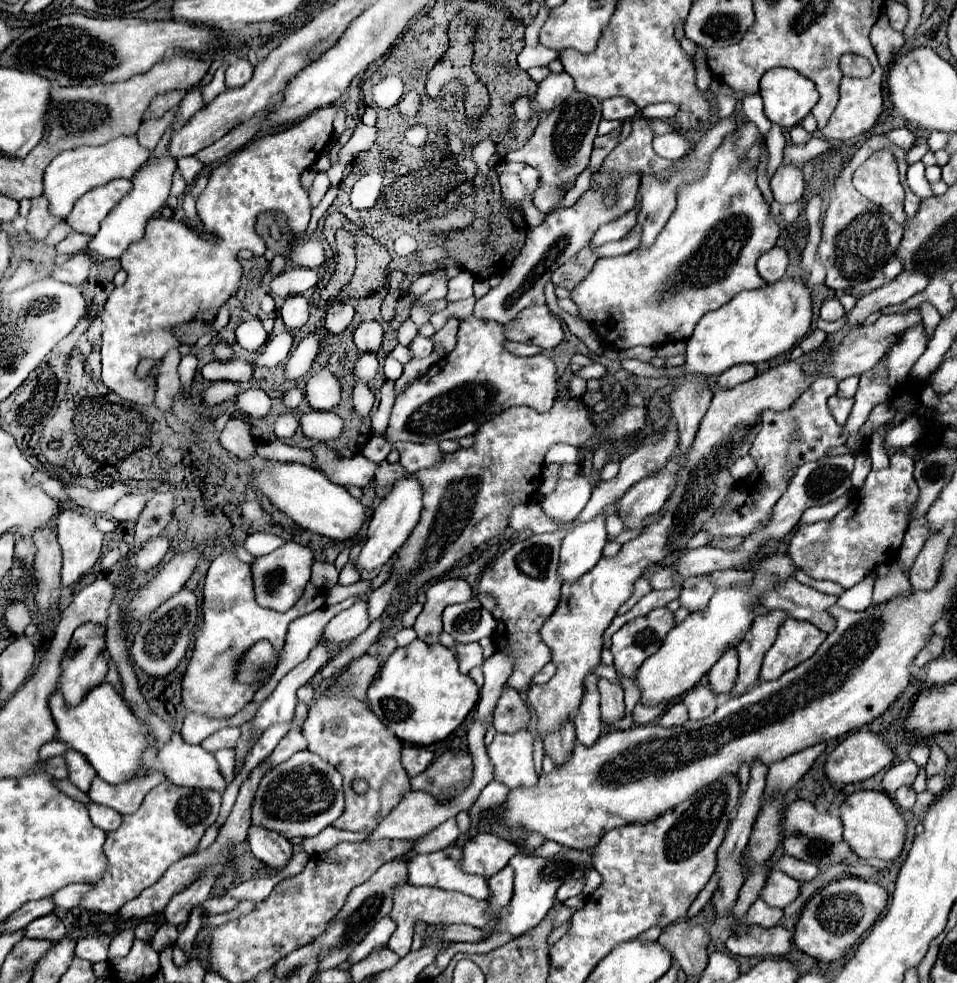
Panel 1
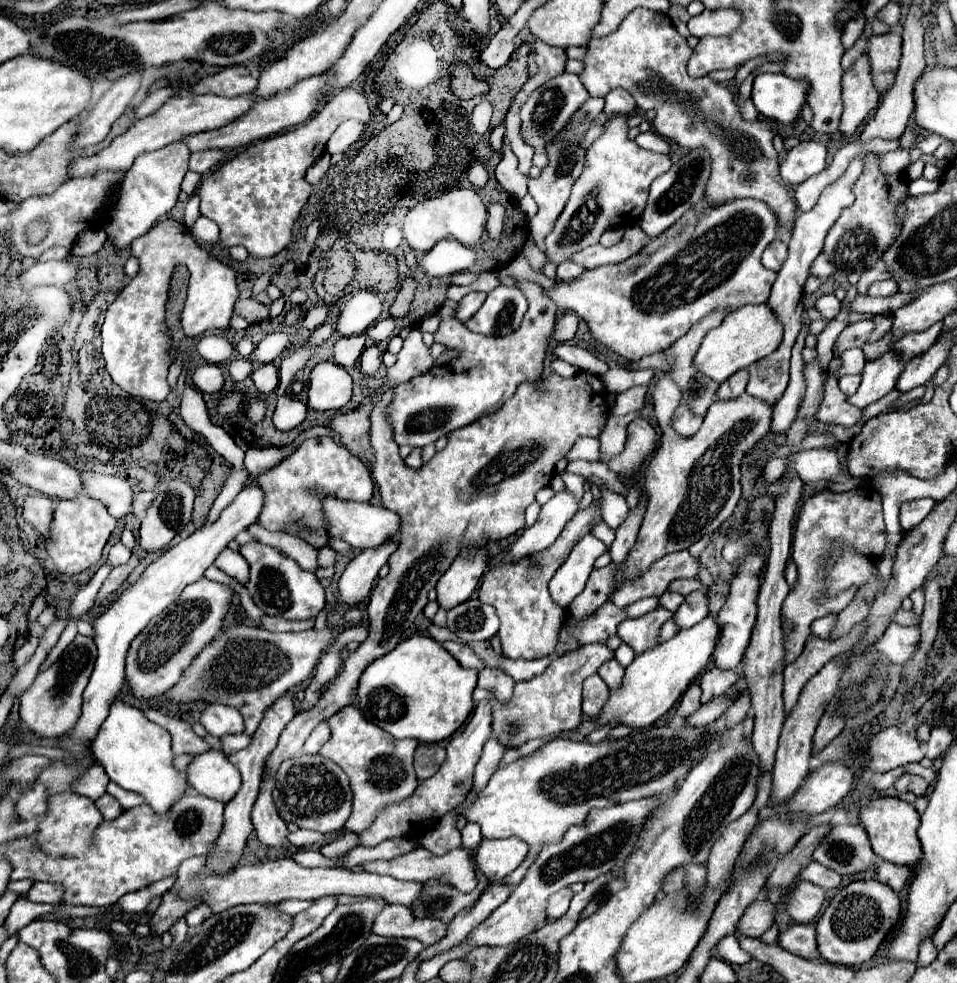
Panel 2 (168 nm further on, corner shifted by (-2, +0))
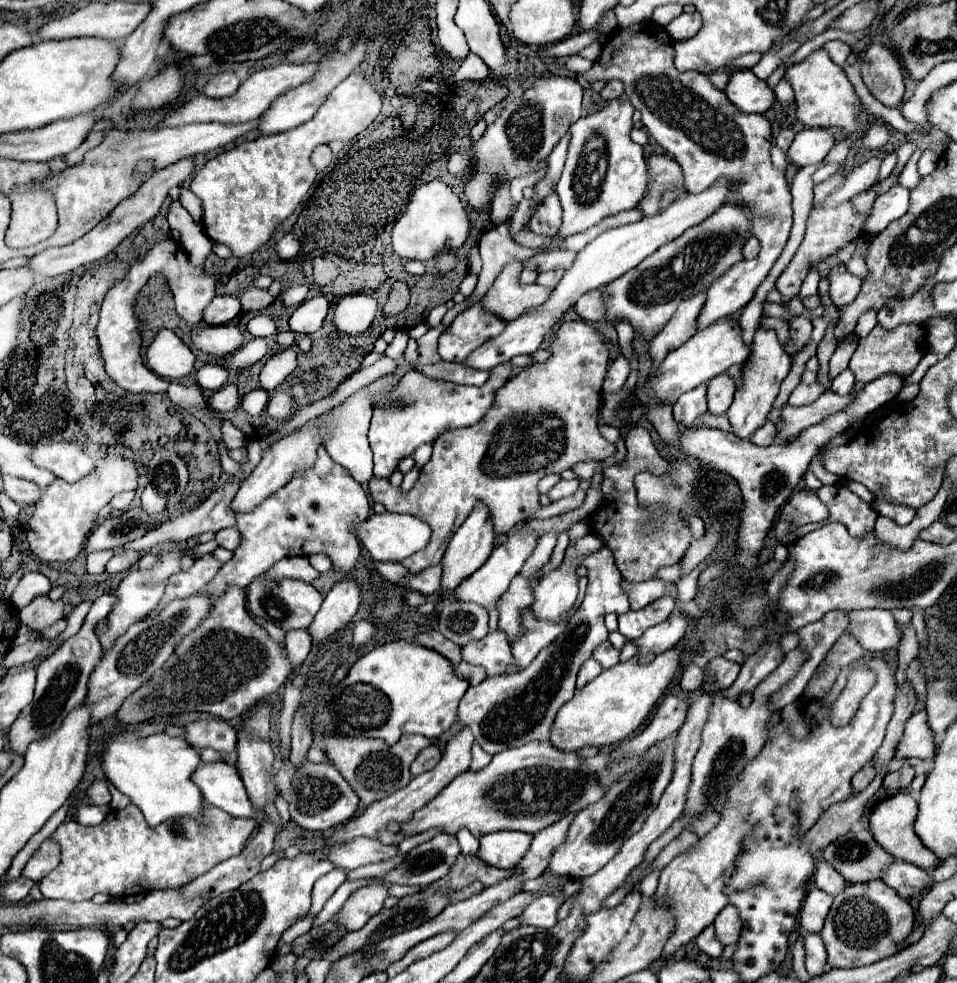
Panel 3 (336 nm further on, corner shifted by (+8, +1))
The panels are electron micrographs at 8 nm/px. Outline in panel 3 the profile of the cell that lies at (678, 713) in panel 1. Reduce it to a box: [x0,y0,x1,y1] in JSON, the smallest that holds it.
[679,663,703,693]

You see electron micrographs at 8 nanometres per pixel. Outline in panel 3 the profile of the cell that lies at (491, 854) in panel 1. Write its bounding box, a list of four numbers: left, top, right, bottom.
[479,831,531,869]

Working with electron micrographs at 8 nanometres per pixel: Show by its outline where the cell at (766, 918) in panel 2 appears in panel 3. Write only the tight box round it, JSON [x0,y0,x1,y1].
[715,905,741,945]

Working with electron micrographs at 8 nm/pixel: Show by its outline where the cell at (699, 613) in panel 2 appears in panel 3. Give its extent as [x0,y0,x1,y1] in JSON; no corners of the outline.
[637,611,687,661]

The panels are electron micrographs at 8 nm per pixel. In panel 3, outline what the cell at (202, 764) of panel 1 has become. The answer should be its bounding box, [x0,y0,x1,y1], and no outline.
[191,761,261,819]

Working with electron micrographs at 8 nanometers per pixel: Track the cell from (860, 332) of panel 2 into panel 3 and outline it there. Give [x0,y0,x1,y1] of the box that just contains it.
[785,317,812,355]

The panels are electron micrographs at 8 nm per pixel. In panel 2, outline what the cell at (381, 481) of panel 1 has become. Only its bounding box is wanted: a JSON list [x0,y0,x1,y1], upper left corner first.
[267,372,607,772]

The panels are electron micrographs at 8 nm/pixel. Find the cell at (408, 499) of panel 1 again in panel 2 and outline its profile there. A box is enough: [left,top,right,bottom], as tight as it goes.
[337,542,397,606]

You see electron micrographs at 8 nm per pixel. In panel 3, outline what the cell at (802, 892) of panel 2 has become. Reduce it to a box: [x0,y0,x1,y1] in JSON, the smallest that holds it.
[799,887,833,933]

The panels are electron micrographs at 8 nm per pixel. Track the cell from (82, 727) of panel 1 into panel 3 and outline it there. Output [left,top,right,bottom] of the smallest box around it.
[101,725,203,827]

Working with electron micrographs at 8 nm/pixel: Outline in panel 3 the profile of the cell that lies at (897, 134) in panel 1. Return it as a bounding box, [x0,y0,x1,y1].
[813,163,840,183]

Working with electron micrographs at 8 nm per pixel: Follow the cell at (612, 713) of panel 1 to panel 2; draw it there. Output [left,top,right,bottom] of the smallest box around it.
[597,658,623,688]

